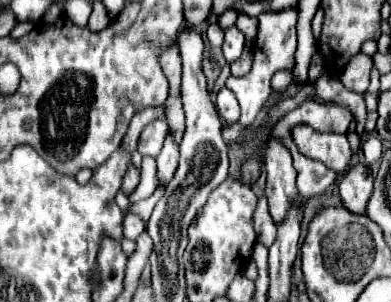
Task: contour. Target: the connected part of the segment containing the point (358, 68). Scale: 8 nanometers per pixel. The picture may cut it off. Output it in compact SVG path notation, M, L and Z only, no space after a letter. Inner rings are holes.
M366 54L356 56L356 60L350 60L348 68L344 70L342 84L348 90L352 90L352 92L364 94L368 84L370 84L370 72L372 72L372 68L374 68L372 56L366 56Z

